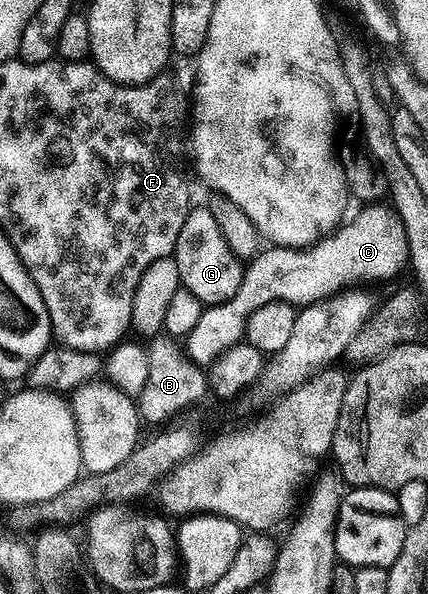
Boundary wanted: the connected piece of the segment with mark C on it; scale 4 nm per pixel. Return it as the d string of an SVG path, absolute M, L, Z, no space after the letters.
M367 205L359 212L349 224L338 226L336 230L317 240L316 243L302 249L300 247L278 247L270 246L261 249L248 262L241 276L241 284L235 293L225 303L220 303L214 307L206 306L202 310L199 321L191 329L191 333L183 340L183 355L188 362L198 365L212 365L217 359L230 351L237 343L245 338L245 322L263 305L272 303L292 303L294 305L308 305L319 303L323 299L328 299L330 295L346 288L355 279L389 279L392 275L397 275L409 262L409 246L405 230L401 224L401 219L397 212L383 205Z

